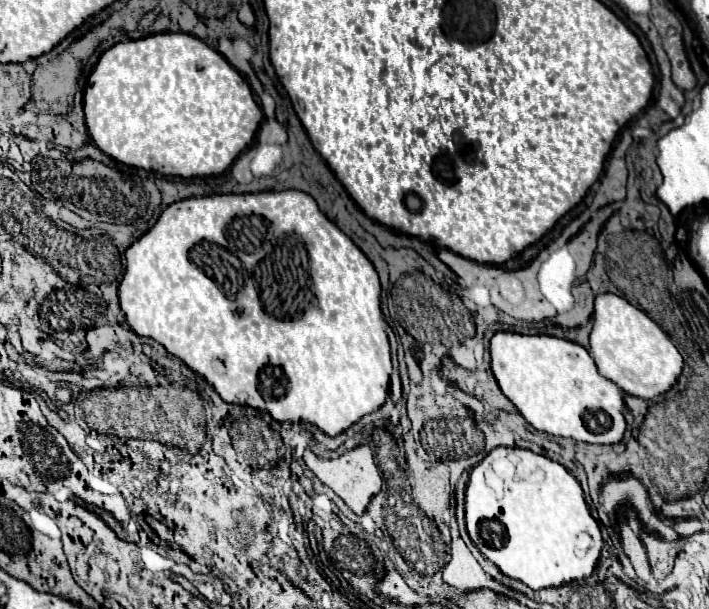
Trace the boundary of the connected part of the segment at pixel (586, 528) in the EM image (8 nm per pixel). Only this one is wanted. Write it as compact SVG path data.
M499 446L473 468L465 492L465 528L489 562L533 590L589 578L603 546L577 478L547 456L523 448Z

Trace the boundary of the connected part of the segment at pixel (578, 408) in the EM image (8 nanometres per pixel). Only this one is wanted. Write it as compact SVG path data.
M497 332L491 338L491 370L501 392L539 432L587 444L617 444L625 434L623 390L603 378L589 352L555 336Z

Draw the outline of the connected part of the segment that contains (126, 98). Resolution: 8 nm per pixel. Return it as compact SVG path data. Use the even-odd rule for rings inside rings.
M165 32L165 34L153 34L147 38L141 38L141 40L125 40L125 42L115 44L107 52L103 52L93 74L89 76L89 86L85 90L83 104L85 104L87 130L89 130L95 146L101 152L105 152L109 158L113 158L121 164L127 164L127 166L157 172L161 176L181 176L181 178L205 178L205 176L223 174L235 162L235 158L253 142L255 132L263 120L263 112L261 112L259 104L255 102L247 80L233 66L229 66L229 62L215 48L211 48L203 40L199 40L191 34L183 34L183 32L177 32L177 34Z

